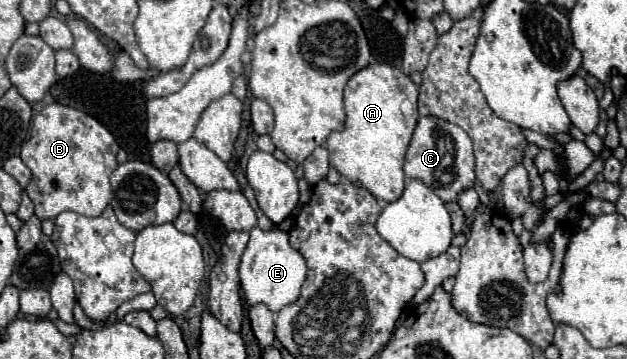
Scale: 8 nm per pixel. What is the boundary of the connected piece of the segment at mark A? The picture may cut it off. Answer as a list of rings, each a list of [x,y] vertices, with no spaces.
[[[368,64],[358,70],[344,88],[344,130],[328,136],[330,166],[350,182],[364,186],[376,198],[394,202],[404,190],[404,156],[418,122],[418,86],[400,68]]]

